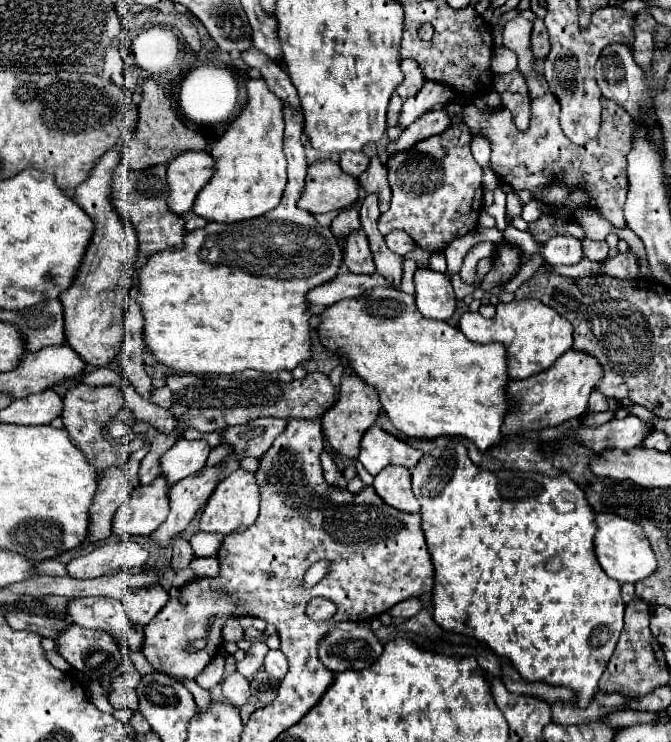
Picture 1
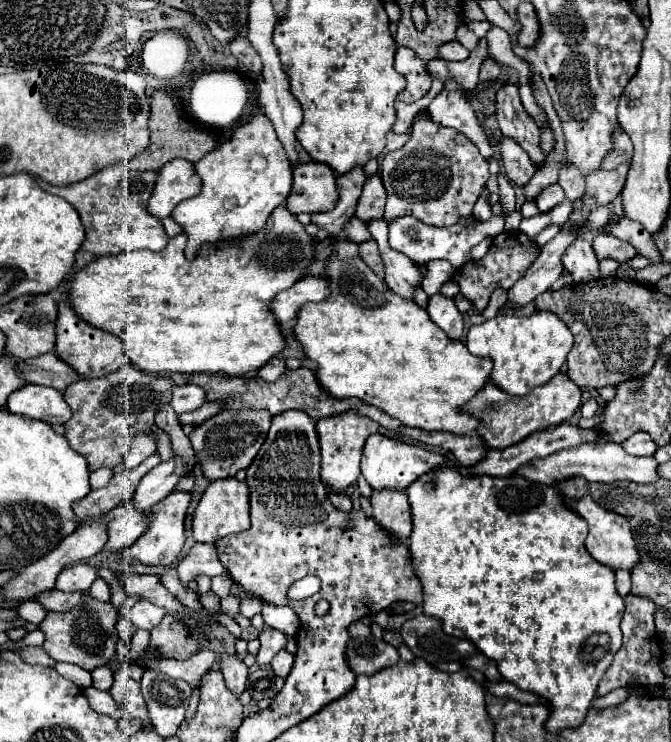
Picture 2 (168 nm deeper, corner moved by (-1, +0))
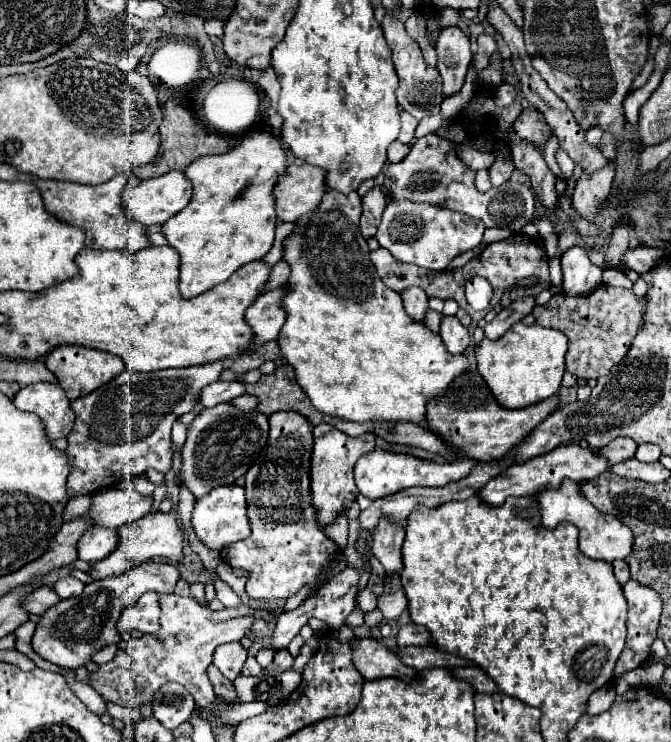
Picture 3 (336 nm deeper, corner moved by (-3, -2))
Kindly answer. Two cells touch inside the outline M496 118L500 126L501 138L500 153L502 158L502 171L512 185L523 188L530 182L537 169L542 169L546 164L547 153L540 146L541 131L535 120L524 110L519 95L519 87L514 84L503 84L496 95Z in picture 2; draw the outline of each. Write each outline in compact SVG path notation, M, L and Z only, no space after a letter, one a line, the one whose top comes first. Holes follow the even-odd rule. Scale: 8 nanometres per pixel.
M503 84L496 95L496 118L503 137L515 140L532 160L536 169L546 164L547 153L540 146L541 131L535 120L524 110L519 95L519 87Z
M506 137L501 139L499 149L502 154L502 171L512 185L523 188L530 182L537 169L529 159L528 153L515 140Z

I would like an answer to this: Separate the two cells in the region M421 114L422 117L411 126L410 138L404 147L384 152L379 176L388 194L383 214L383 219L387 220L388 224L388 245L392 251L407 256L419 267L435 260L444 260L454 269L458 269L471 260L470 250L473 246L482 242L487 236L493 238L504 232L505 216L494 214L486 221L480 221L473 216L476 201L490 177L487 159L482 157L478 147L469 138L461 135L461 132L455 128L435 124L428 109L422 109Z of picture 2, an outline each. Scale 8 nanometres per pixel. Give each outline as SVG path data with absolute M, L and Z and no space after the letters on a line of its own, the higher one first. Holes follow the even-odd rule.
M428 109L421 110L422 117L418 119L409 134L410 138L403 148L395 151L385 151L381 164L381 177L388 202L385 203L383 219L395 220L401 216L414 216L418 220L437 227L451 226L456 224L462 217L473 216L473 209L480 197L482 188L485 188L487 179L490 177L487 159L482 157L478 147L466 136L455 128L438 126L429 115Z
M494 214L486 221L480 221L475 216L467 216L457 220L456 224L452 224L452 227L437 227L425 224L414 216L407 215L387 221L387 224L389 231L388 245L392 248L392 251L407 256L412 260L412 263L419 267L433 263L435 260L444 260L448 261L454 269L458 269L471 260L470 250L473 246L482 242L487 236L493 238L504 232L505 216Z

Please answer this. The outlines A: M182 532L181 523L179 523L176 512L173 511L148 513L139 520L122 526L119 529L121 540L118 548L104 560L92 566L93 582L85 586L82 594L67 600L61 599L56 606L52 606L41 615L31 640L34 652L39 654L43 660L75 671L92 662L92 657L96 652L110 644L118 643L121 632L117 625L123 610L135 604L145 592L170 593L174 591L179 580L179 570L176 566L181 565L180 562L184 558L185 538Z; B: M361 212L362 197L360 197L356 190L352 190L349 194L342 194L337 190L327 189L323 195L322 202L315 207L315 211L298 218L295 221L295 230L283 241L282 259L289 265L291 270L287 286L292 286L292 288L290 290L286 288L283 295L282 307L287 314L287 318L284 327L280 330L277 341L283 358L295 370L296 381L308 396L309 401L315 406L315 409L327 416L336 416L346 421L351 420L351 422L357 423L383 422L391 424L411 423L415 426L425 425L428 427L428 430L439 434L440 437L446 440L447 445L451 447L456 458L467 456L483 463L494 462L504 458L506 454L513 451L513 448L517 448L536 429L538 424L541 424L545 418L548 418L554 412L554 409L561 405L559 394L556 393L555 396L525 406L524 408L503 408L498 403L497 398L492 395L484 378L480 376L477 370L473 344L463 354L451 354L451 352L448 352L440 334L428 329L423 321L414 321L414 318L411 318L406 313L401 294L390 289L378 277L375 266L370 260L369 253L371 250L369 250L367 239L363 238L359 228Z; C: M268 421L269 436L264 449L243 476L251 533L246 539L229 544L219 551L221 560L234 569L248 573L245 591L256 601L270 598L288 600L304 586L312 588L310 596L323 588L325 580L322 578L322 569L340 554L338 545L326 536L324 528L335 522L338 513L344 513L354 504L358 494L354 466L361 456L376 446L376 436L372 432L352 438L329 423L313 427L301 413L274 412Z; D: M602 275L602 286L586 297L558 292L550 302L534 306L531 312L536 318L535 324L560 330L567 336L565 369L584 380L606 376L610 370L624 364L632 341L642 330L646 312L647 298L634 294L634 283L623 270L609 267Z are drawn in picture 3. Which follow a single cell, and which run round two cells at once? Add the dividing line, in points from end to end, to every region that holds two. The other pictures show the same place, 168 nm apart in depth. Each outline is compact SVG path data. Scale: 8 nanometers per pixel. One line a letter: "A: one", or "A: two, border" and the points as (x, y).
A: two, border (175, 566), (172, 563), (149, 561), (140, 563), (117, 575), (93, 580)
B: two, border (463, 354), (468, 359), (469, 368), (444, 394), (427, 405), (426, 425)
C: two, border (313, 427), (313, 445), (309, 467), (310, 503), (317, 511), (317, 522), (323, 528)
D: two, border (603, 284), (617, 287), (631, 289)

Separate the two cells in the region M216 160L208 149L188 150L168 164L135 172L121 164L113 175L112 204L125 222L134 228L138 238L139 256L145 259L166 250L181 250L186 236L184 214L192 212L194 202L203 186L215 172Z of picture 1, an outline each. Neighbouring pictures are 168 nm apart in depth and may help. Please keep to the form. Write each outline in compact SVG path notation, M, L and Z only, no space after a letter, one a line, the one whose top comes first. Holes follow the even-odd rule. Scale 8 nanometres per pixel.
M208 149L188 150L170 160L167 166L167 180L170 185L170 195L167 197L169 209L182 216L192 212L200 190L213 177L215 165L216 160Z
M121 164L113 175L112 204L123 216L125 222L134 228L138 238L139 256L145 259L166 250L181 250L186 236L185 219L167 205L170 185L167 180L168 164L157 164L152 168L135 172Z

